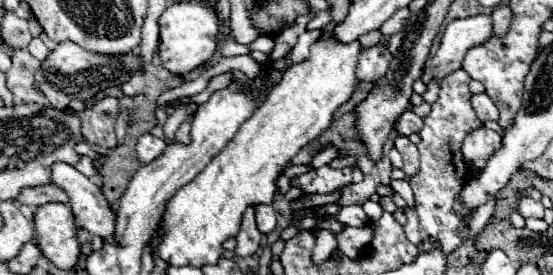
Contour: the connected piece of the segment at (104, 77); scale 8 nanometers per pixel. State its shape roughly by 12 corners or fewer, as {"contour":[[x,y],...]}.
{"contour":[[64,41],[38,67],[36,85],[66,109],[120,87],[144,63],[96,55]]}

